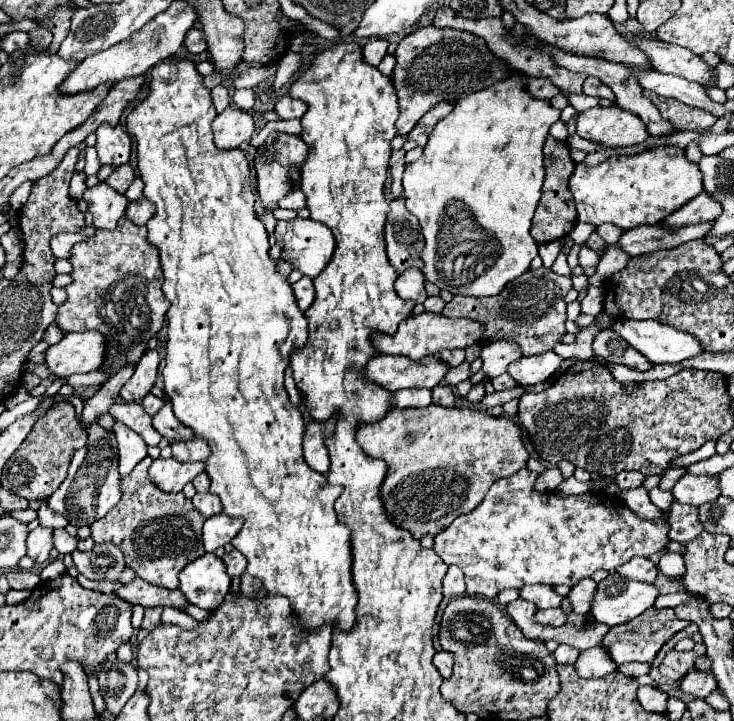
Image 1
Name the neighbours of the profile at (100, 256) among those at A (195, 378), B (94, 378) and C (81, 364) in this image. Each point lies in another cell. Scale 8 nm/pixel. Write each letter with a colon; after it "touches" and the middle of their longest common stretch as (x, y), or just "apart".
A: touches (161, 271)
B: touches (106, 370)
C: touches (96, 330)

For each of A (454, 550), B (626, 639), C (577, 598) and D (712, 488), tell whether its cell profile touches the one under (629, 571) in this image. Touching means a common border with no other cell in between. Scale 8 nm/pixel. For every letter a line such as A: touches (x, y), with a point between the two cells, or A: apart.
A: touches (631, 558)
B: apart
C: apart
D: apart

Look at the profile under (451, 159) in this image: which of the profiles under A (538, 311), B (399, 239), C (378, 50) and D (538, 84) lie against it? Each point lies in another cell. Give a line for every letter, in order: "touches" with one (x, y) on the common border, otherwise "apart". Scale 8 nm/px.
A: touches (492, 295)
B: touches (419, 227)
C: apart
D: touches (532, 95)

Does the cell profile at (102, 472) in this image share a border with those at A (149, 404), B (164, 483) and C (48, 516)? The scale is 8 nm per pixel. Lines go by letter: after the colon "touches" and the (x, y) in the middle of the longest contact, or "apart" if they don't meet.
A: apart
B: apart
C: touches (56, 511)

